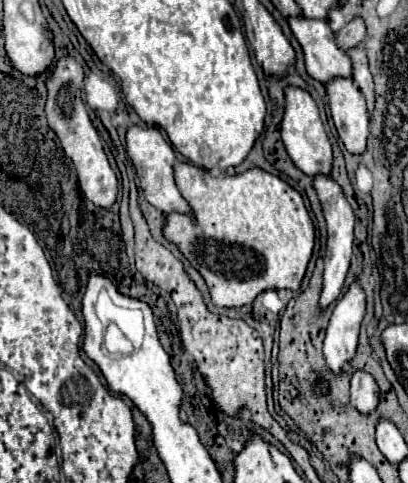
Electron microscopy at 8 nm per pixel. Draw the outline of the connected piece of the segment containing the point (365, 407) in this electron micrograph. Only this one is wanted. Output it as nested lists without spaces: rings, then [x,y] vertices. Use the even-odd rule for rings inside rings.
[[[357,370],[351,378],[351,404],[359,412],[371,414],[379,404],[379,386],[371,374]]]

